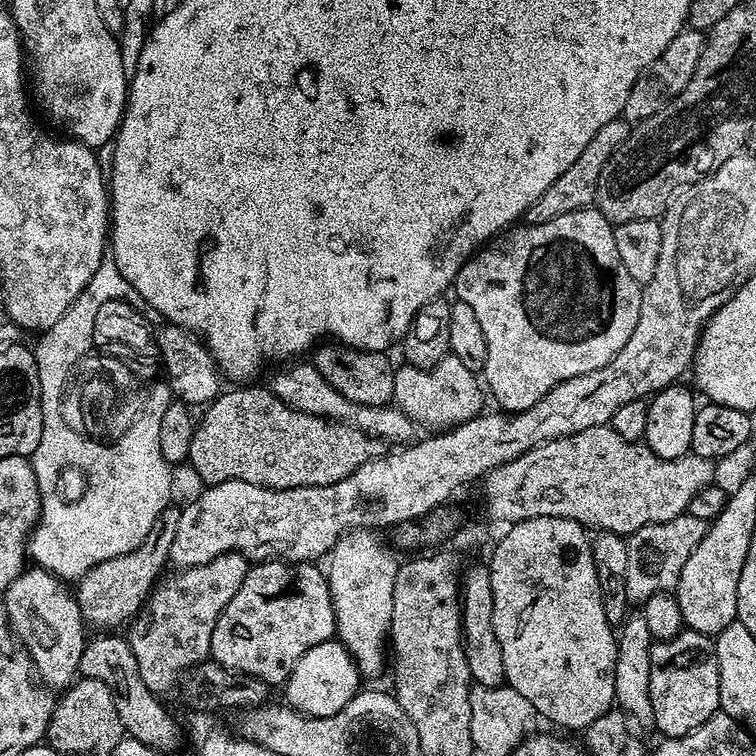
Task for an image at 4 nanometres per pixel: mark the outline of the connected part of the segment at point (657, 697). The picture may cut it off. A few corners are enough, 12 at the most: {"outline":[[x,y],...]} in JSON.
{"outline":[[713,637],[650,650],[652,724],[690,734],[721,711]]}

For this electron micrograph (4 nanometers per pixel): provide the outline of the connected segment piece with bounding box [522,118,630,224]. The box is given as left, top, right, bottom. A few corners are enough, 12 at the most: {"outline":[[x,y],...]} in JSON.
{"outline":[[606,122],[578,162],[528,207],[523,223],[550,222],[596,203],[598,178],[630,125]]}

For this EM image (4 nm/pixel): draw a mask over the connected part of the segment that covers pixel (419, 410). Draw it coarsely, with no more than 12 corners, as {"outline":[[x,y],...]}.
{"outline":[[454,355],[404,362],[395,407],[413,425],[447,430],[485,411],[477,373]]}

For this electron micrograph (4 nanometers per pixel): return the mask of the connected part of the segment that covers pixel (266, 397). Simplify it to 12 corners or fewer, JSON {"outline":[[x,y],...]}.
{"outline":[[236,386],[186,460],[205,485],[342,482],[377,455],[349,424]]}

